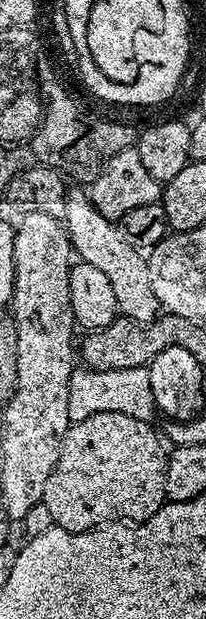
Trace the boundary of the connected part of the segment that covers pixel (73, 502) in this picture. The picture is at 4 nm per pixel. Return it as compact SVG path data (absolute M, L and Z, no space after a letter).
M106 412L105 414L93 414L81 422L72 424L67 429L67 433L64 434L59 445L59 457L53 466L53 470L49 474L49 482L45 482L45 490L43 491L42 501L49 508L54 527L64 528L67 532L87 532L90 528L98 528L105 524L142 522L150 518L153 514L157 514L157 510L161 510L161 506L167 500L167 495L165 494L165 470L167 469L169 452L166 447L163 449L164 441L161 439L161 436L161 441L159 441L158 434L151 427L152 425L148 421L138 420L129 414Z

